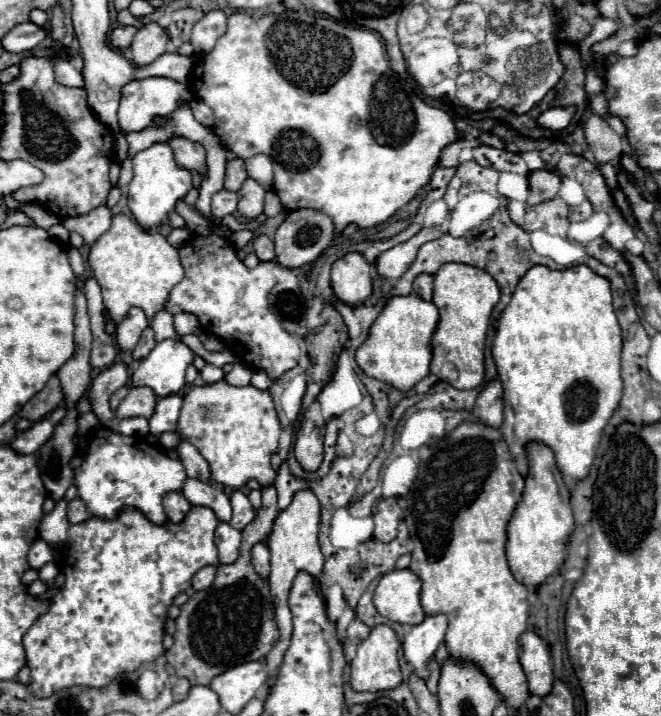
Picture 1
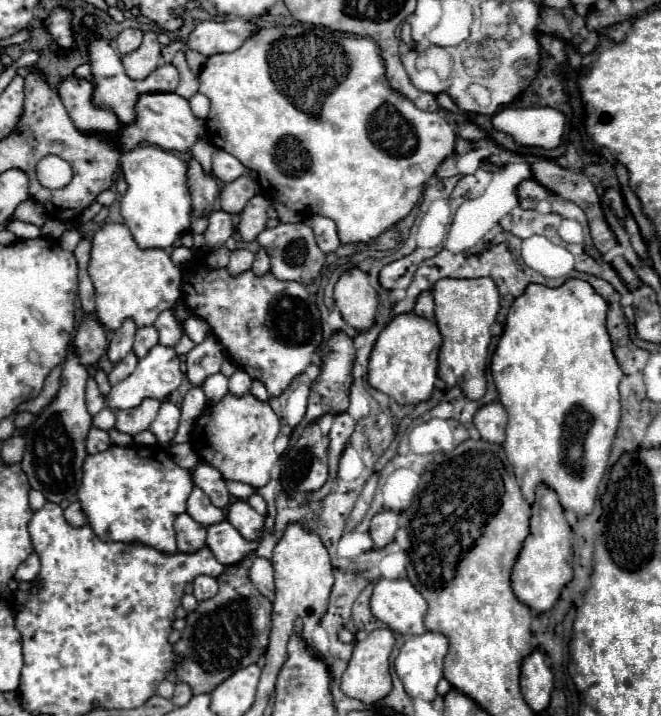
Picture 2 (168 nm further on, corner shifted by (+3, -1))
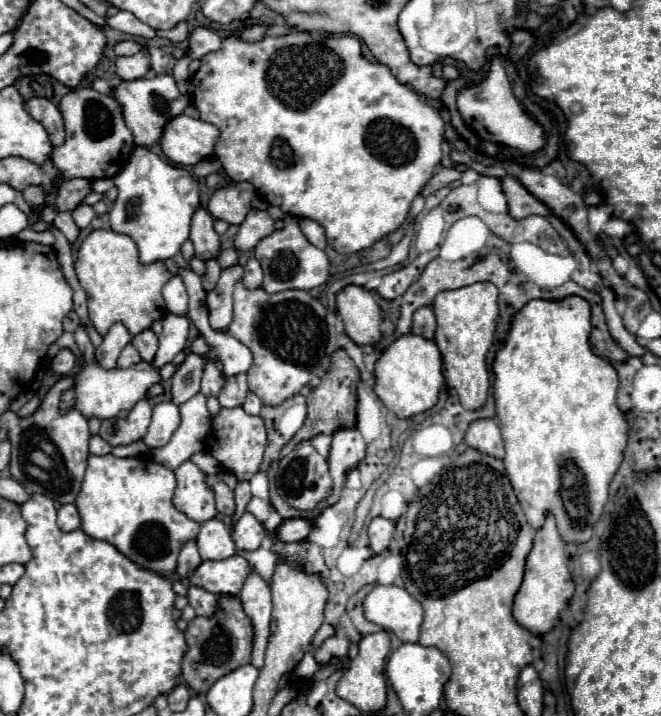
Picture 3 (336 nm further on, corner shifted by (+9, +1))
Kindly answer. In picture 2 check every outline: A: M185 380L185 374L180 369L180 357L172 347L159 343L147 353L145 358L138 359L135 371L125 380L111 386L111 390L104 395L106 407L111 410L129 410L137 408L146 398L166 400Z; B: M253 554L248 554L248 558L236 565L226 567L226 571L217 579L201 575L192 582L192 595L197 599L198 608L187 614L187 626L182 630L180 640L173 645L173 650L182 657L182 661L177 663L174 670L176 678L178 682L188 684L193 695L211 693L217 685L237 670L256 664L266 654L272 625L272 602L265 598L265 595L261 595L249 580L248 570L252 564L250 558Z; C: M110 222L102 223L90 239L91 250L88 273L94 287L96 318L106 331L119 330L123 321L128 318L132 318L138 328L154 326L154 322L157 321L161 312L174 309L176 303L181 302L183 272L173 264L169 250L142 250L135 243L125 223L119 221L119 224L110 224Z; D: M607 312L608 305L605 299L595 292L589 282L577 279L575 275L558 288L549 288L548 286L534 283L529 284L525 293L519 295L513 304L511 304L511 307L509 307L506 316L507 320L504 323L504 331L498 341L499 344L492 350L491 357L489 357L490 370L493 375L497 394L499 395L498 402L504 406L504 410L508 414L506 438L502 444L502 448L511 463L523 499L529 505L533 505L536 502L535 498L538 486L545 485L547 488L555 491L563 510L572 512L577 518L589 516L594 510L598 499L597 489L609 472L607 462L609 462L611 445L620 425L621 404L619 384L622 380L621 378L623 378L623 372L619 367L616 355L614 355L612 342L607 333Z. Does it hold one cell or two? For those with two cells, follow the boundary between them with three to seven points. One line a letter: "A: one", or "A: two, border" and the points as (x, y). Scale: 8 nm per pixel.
A: one
B: two, border (216, 579), (216, 593), (208, 599), (197, 602)
C: one
D: one

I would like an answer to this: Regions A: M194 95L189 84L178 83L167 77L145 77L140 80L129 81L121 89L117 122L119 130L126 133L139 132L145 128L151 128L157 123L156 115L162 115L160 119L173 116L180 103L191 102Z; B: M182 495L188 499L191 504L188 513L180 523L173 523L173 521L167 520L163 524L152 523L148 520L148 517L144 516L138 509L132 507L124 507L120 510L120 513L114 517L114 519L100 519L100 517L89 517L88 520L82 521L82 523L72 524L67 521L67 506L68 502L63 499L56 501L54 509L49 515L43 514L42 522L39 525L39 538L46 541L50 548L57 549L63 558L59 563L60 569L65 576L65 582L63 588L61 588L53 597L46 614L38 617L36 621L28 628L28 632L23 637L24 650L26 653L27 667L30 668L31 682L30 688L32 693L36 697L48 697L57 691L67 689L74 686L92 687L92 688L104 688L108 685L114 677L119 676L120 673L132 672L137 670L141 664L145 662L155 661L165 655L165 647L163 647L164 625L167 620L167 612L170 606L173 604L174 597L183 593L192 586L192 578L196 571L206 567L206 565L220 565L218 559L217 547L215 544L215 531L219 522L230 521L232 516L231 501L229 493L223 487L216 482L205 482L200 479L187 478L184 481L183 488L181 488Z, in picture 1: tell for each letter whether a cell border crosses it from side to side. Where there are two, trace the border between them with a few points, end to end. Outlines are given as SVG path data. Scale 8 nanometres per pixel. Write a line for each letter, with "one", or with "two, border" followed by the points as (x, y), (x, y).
A: one
B: two, border (191, 505), (203, 504), (209, 507), (219, 521)

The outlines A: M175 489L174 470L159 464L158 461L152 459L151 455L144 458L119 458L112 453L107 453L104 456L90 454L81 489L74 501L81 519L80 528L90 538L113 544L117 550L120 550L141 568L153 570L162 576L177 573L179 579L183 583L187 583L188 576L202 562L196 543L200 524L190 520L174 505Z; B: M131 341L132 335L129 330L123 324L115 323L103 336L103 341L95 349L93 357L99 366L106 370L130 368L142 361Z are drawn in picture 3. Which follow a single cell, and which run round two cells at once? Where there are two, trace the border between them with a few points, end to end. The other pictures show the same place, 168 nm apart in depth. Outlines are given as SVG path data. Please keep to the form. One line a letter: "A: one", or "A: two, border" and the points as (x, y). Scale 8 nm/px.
A: two, border (195, 539), (188, 539), (180, 547), (176, 559), (176, 572)
B: two, border (130, 341), (120, 351), (115, 362), (116, 367)

